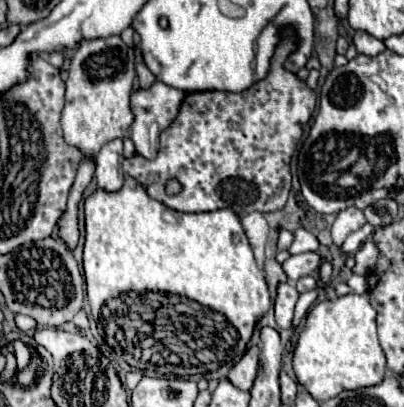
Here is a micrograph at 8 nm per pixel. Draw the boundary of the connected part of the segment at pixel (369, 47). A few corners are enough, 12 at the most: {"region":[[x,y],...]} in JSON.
{"region":[[355,32],[353,44],[365,56],[377,56],[385,44],[367,32]]}

